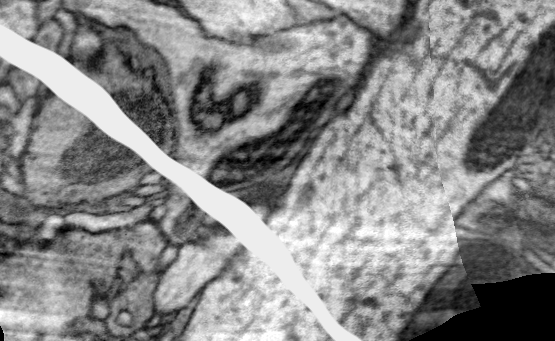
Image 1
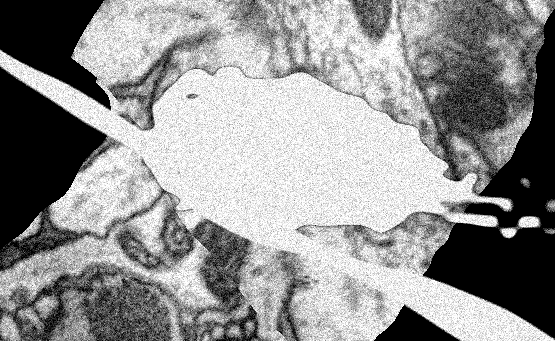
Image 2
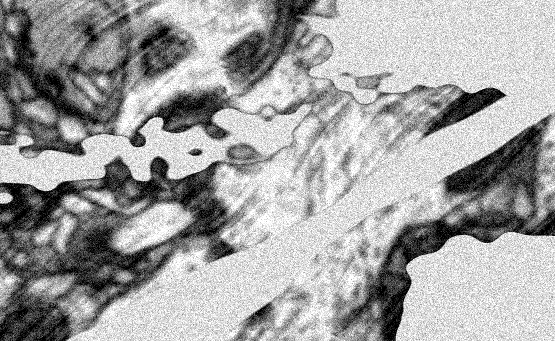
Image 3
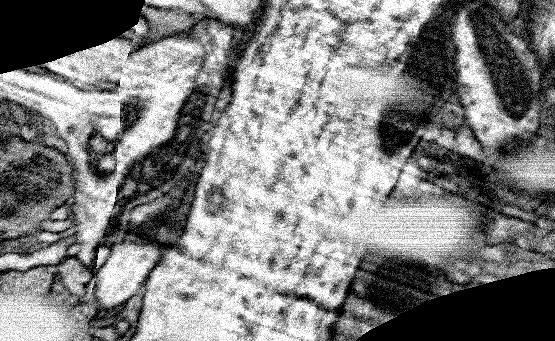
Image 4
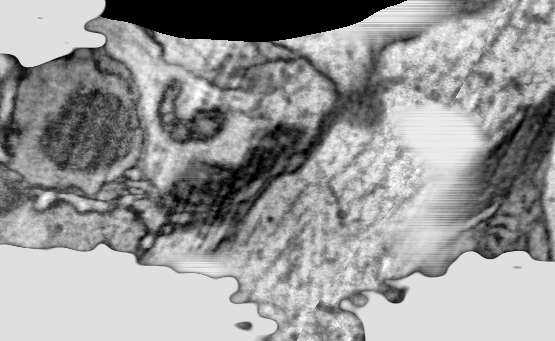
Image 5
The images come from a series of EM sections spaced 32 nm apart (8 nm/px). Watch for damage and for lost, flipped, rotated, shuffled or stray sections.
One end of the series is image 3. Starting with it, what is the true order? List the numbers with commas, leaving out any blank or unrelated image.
3, 4, 1, 5, 2

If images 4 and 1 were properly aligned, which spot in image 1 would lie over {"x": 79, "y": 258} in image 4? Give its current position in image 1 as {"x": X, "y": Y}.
{"x": 155, "y": 225}

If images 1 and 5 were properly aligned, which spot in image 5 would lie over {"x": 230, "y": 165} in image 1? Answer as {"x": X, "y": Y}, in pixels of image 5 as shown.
{"x": 192, "y": 184}

